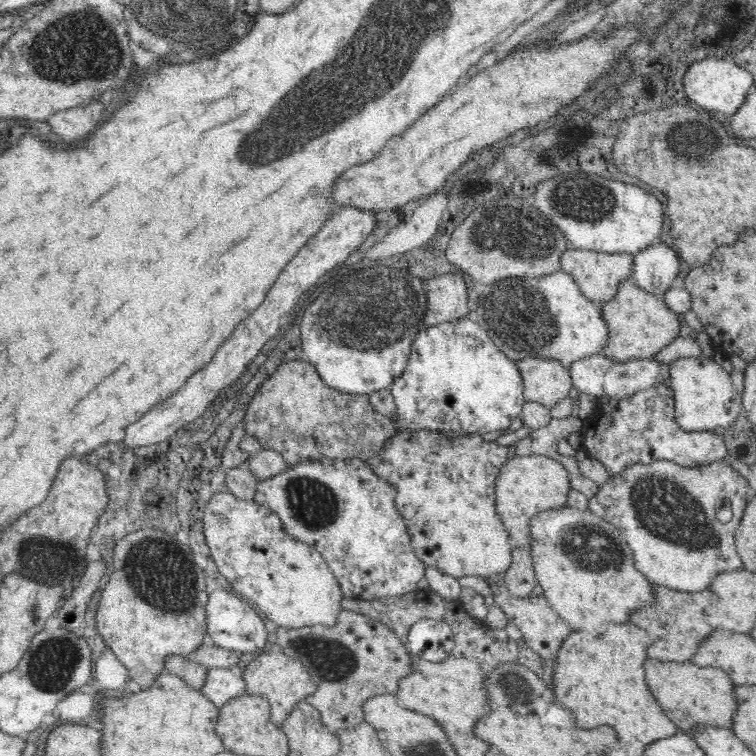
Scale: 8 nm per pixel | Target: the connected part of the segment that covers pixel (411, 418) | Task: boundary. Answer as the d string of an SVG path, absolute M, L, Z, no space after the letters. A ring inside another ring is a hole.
M468 317L422 328L411 345L402 377L389 389L396 403L396 414L390 421L400 431L453 430L484 434L508 429L512 420L520 417L522 406L526 402L523 397L523 379L515 361L508 359L489 338L487 331Z

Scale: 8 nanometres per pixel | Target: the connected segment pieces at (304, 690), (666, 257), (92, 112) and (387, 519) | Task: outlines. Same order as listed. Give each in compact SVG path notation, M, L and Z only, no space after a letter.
M284 652L257 653L256 658L247 665L242 677L248 694L263 696L270 703L270 721L277 726L281 726L282 722L290 716L290 712L300 700L305 700L310 694L314 694L317 688L310 673L306 671L306 667Z
M666 244L649 245L633 255L631 280L653 295L664 295L673 286L680 272L680 258L676 249Z
M98 100L90 102L88 106L80 106L80 108L72 108L72 110L62 110L56 112L54 116L50 116L48 124L52 126L52 130L60 130L54 132L64 144L74 144L76 140L86 138L100 122L104 112L104 104Z
M326 458L324 461L303 461L289 466L286 472L259 481L254 499L282 519L282 525L294 537L308 543L322 554L330 571L340 583L344 599L362 602L384 601L386 597L403 596L417 590L416 584L427 569L414 553L408 527L394 504L396 487L378 477L361 459Z

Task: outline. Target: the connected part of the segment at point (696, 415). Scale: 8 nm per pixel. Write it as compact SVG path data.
M683 357L669 364L669 384L674 393L674 419L686 432L727 428L742 412L743 400L731 376L710 357Z

